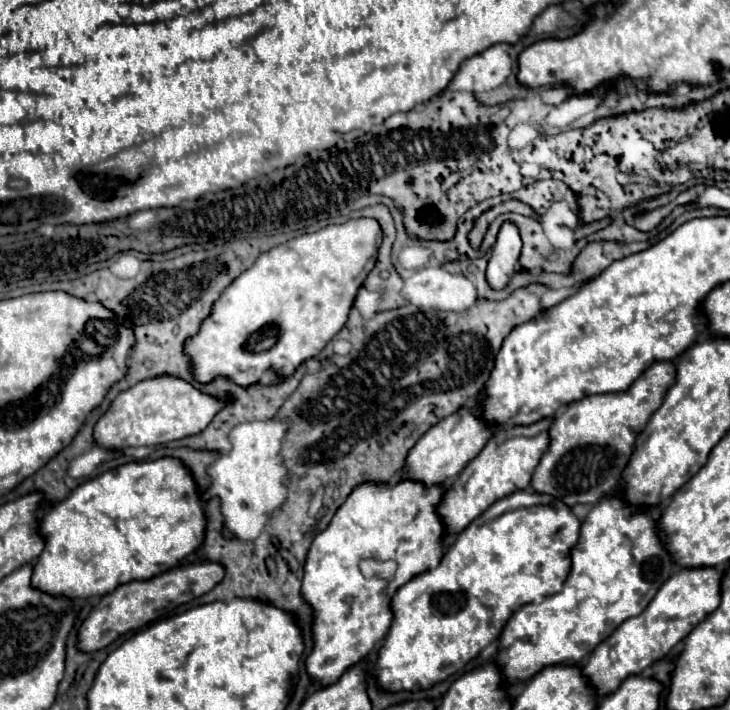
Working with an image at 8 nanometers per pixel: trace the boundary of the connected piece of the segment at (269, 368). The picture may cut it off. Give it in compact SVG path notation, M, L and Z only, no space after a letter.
M360 217L340 225L328 225L314 233L304 233L262 253L256 263L236 277L220 295L210 317L200 325L198 335L186 341L186 353L194 363L194 377L200 383L208 383L218 375L226 375L242 387L252 383L268 385L276 377L294 373L302 361L316 357L346 325L354 297L376 263L380 241L380 223L370 217Z

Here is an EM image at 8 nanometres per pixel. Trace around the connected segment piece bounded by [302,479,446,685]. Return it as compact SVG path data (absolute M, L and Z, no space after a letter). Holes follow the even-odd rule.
M402 479L396 485L390 483L376 485L376 481L364 481L364 485L356 485L356 489L348 495L344 505L338 507L328 527L314 537L304 565L304 581L302 581L302 595L312 605L316 617L312 627L314 649L306 659L306 669L312 681L330 685L350 665L370 655L390 629L394 617L390 603L394 593L412 577L440 565L440 557L444 557L444 549L446 549L446 537L444 537L444 521L436 517L436 505L440 505L440 497L444 497L444 493L446 493L444 485L428 487L422 481L412 481L412 479ZM362 557L394 559L398 563L398 569L392 575L392 579L380 579L378 575L366 579L358 569L358 561Z

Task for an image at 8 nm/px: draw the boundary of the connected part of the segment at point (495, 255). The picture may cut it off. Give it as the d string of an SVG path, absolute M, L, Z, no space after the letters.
M504 221L498 231L496 243L492 247L492 257L488 261L488 271L486 271L488 283L494 289L504 289L508 285L510 277L518 267L520 251L522 251L522 239L516 223Z

